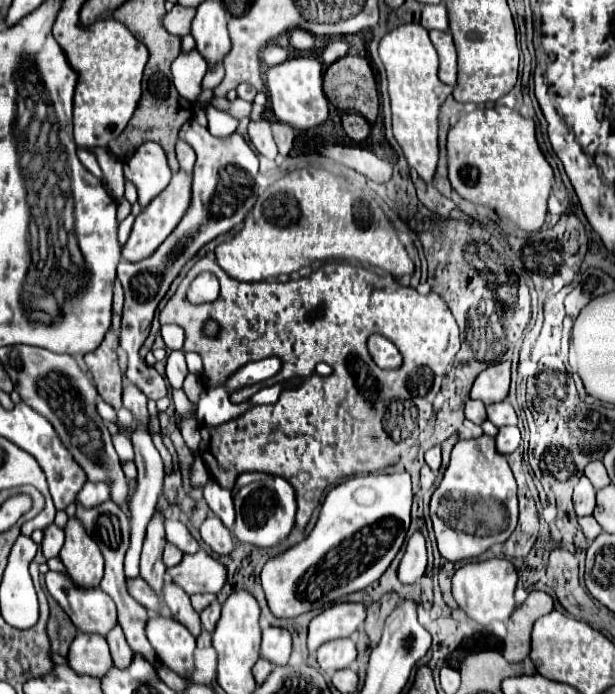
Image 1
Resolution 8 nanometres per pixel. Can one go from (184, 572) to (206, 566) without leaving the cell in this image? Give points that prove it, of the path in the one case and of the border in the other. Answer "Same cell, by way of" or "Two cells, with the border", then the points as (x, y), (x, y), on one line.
Same cell, by way of (195, 568)

